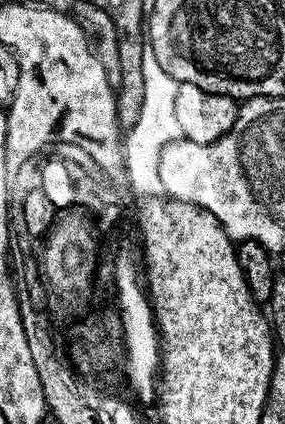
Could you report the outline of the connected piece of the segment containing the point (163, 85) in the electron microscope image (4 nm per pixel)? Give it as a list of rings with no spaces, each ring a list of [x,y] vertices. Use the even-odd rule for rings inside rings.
[[[150,45],[142,46],[139,56],[143,73],[143,108],[139,121],[128,130],[124,138],[125,177],[128,177],[132,189],[140,198],[158,198],[164,194],[162,181],[159,178],[159,157],[164,147],[182,136],[179,121],[175,114],[175,96],[178,84],[167,73],[163,72],[155,59],[154,49]]]

